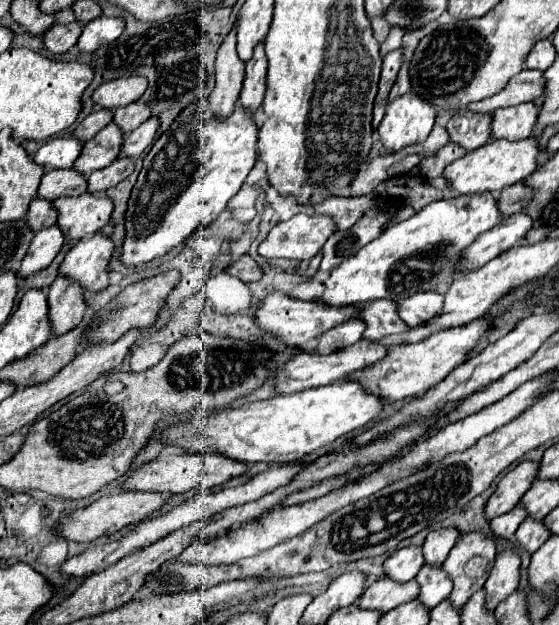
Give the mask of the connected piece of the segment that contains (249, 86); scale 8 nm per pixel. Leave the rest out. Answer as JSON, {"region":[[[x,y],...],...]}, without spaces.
{"region":[[[256,46],[254,58],[246,64],[246,78],[244,78],[244,86],[240,92],[240,104],[248,110],[248,112],[256,112],[264,100],[264,90],[266,90],[266,54],[264,54],[264,46]]]}

